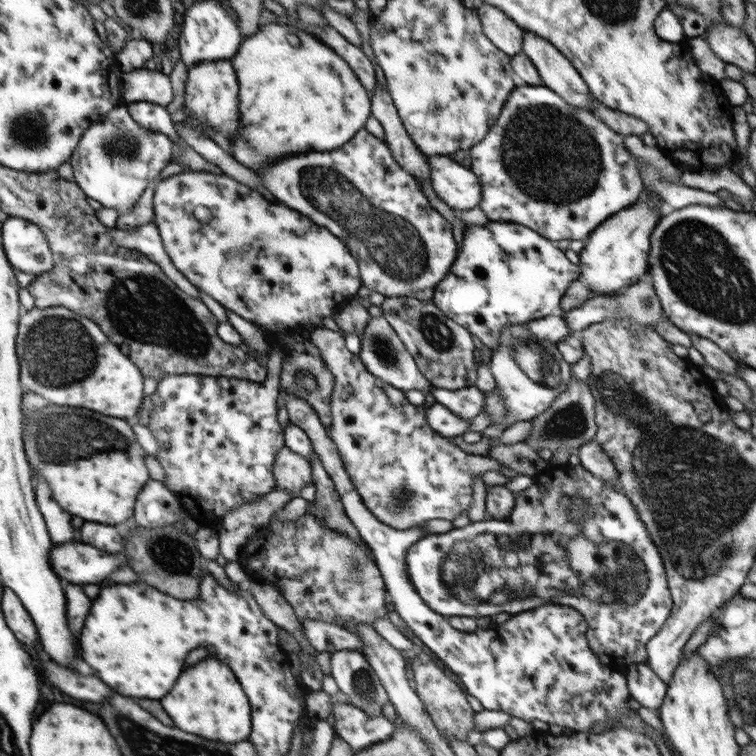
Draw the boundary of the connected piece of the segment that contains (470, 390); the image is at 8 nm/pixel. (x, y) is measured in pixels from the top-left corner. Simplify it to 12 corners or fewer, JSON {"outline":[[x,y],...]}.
{"outline":[[432,385],[435,402],[470,421],[483,412],[485,394],[477,386],[454,390]]}

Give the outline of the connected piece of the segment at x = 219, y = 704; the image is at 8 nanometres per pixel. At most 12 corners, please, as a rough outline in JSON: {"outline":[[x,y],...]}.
{"outline":[[217,658],[160,700],[174,726],[206,740],[249,739],[251,706]]}

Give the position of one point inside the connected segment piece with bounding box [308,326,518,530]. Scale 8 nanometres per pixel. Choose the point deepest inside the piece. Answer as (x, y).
(406, 473)

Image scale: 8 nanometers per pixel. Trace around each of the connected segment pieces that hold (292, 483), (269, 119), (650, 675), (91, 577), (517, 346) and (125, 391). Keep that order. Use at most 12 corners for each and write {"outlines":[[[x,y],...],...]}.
{"outlines":[[[286,446],[277,452],[276,488],[300,496],[313,480],[309,460]],[[266,24],[231,58],[249,169],[345,145],[370,93],[330,46]],[[646,663],[626,672],[631,698],[659,711],[667,691]],[[88,544],[53,545],[50,564],[62,582],[98,584],[122,554]],[[508,324],[488,354],[507,413],[499,438],[550,408],[572,366],[555,343]],[[19,317],[20,384],[129,419],[143,374],[89,318]]]}

